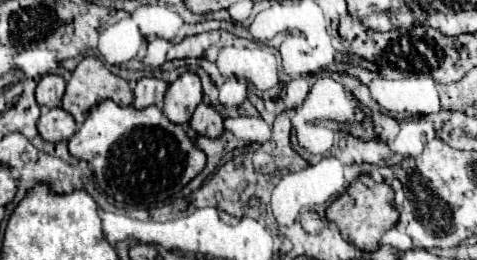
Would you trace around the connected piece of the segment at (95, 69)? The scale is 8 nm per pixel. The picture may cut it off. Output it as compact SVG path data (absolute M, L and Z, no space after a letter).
M84 57L78 67L72 71L72 79L66 83L66 93L64 93L64 101L62 101L62 107L74 115L76 119L76 125L80 127L84 123L84 119L88 117L88 111L106 101L106 99L112 99L116 105L130 105L134 101L134 93L128 85L126 79L114 75L110 69L106 69L106 65L98 59L98 57Z

